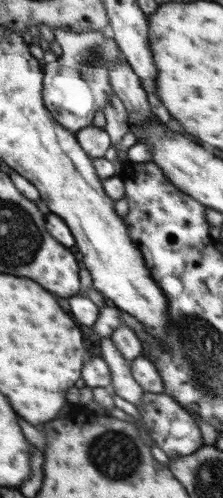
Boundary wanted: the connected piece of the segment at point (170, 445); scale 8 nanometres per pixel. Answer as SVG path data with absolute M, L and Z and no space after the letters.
M146 392L144 404L139 408L139 412L156 446L169 458L192 455L199 451L202 444L206 444L202 442L202 434L196 420L184 410L183 405L175 397L168 396L165 392L160 394Z

